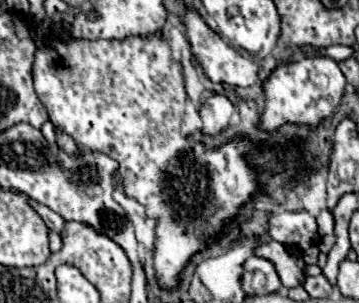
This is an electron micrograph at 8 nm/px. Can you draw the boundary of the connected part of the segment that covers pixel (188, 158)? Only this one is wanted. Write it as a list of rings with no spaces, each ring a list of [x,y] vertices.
[[[127,37],[125,41],[47,41],[43,49],[35,53],[33,81],[41,103],[47,107],[49,117],[57,129],[71,135],[79,145],[101,151],[119,161],[119,177],[125,185],[125,193],[147,207],[147,215],[157,219],[155,241],[155,275],[163,287],[177,287],[177,275],[187,265],[195,251],[201,251],[205,243],[215,241],[225,221],[231,219],[239,205],[247,203],[257,193],[255,173],[245,161],[245,153],[253,145],[245,139],[233,139],[231,143],[209,149],[181,135],[185,91],[181,65],[171,59],[169,45],[157,37],[141,41],[141,37]]]

